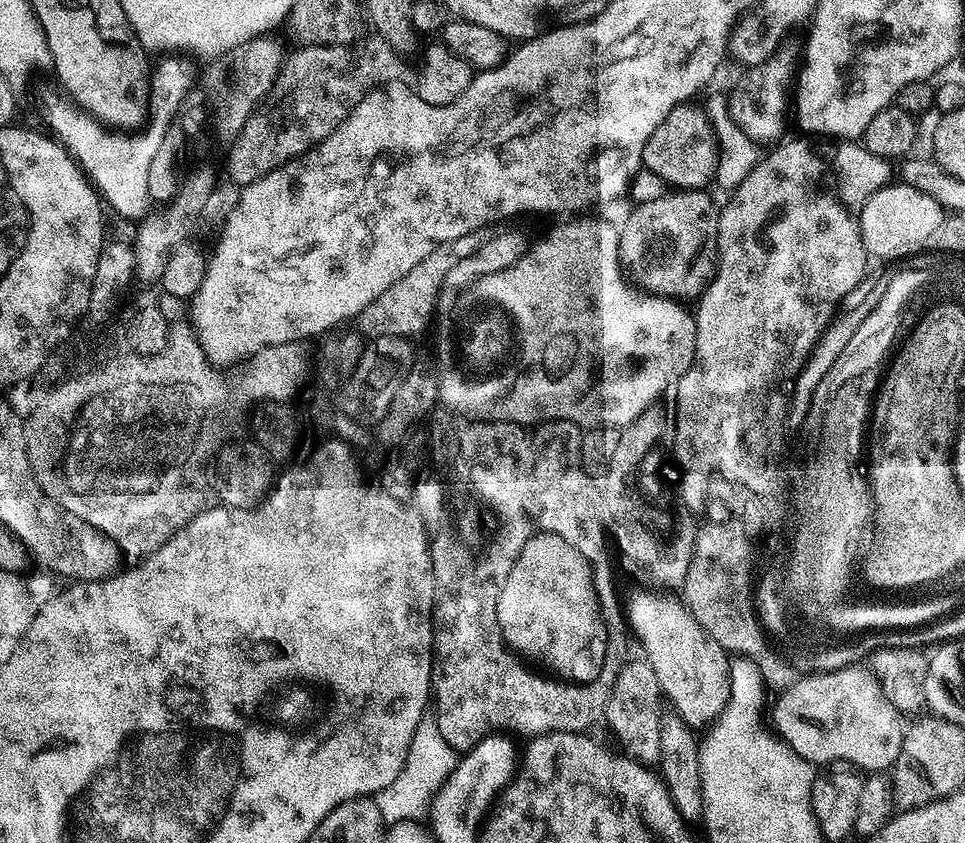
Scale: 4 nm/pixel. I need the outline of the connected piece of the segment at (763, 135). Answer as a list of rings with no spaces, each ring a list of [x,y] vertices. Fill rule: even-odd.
[[[785,42],[766,62],[753,64],[748,72],[732,88],[726,97],[728,115],[751,140],[779,141],[788,120],[790,124],[790,101],[794,96],[794,85],[798,80],[798,48],[792,42]]]

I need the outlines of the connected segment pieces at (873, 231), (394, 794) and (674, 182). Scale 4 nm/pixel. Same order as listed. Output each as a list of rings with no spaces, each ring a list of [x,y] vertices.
[[[889,182],[880,188],[858,209],[860,237],[869,257],[880,260],[900,260],[912,256],[931,245],[936,238],[938,226],[942,226],[945,209],[941,208],[930,194],[914,190],[914,186],[903,182]]]
[[[435,715],[423,716],[418,722],[418,730],[414,730],[414,738],[410,738],[410,748],[400,773],[394,782],[390,782],[390,786],[375,793],[374,799],[385,825],[391,826],[407,820],[423,821],[429,815],[433,798],[448,781],[457,763],[458,753],[450,746],[450,742],[446,742],[446,738],[442,738],[442,730],[438,730]]]
[[[696,102],[679,104],[662,118],[662,123],[658,125],[658,130],[650,134],[650,138],[644,147],[643,167],[654,170],[658,178],[662,178],[668,185],[676,190],[704,190],[713,183],[716,174],[716,157],[718,155],[718,141],[716,131],[712,128],[712,119],[703,107],[699,108]]]

